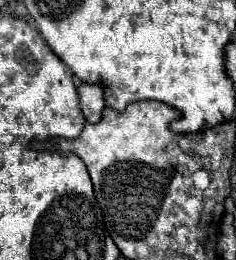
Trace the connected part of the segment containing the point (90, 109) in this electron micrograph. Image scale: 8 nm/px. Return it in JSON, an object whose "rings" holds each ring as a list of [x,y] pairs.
{"rings":[[[82,83],[78,87],[78,97],[80,97],[80,109],[82,109],[84,119],[88,123],[98,123],[100,113],[104,109],[104,91],[102,91],[102,87]]]}

